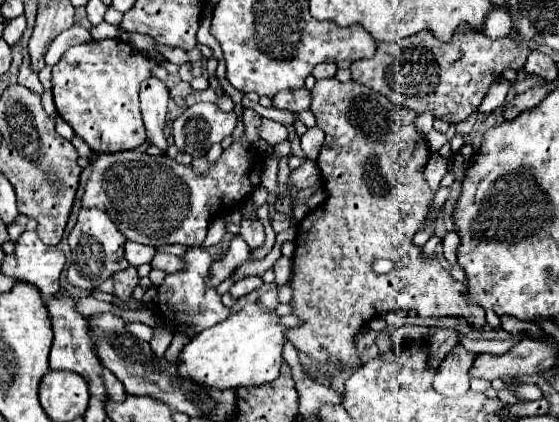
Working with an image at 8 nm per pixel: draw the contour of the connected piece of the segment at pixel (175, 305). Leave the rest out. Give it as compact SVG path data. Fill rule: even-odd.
M191 247L187 251L187 255L183 255L183 261L187 265L187 271L183 273L169 273L163 281L163 285L157 289L159 291L159 303L157 303L157 311L159 315L167 321L177 321L177 323L187 323L195 329L193 335L197 335L199 331L213 327L217 323L221 323L223 319L227 319L231 315L231 311L221 303L221 297L215 289L207 287L207 277L209 277L209 267L213 263L213 257L207 253L207 249L201 247Z

